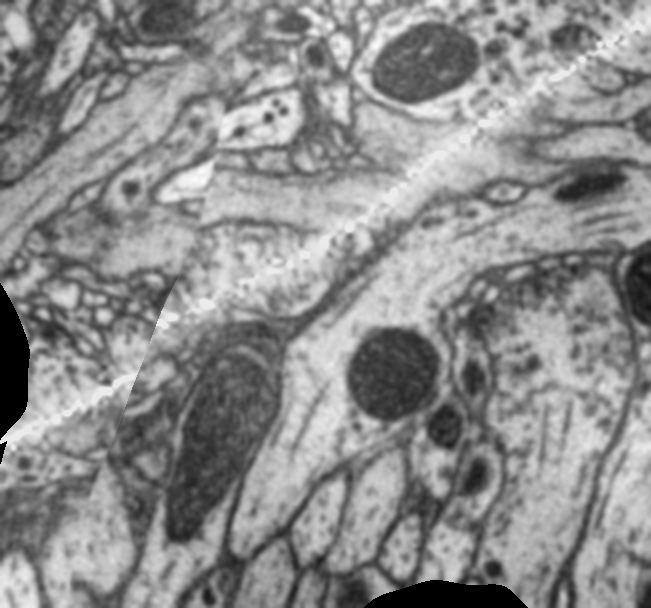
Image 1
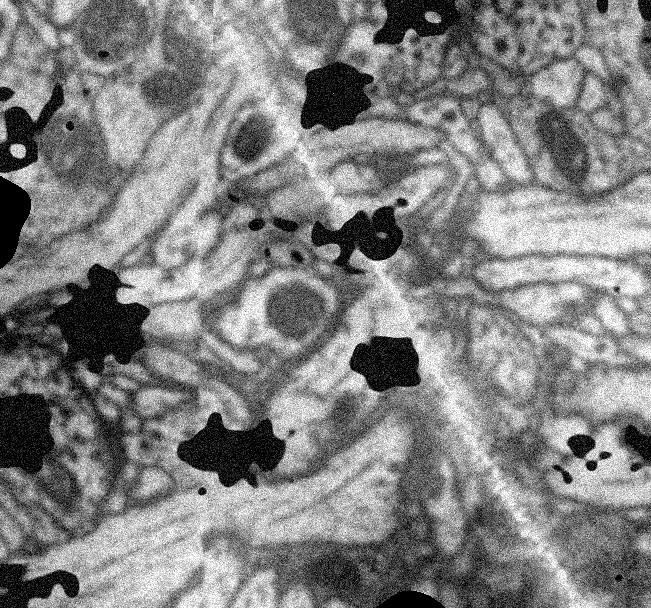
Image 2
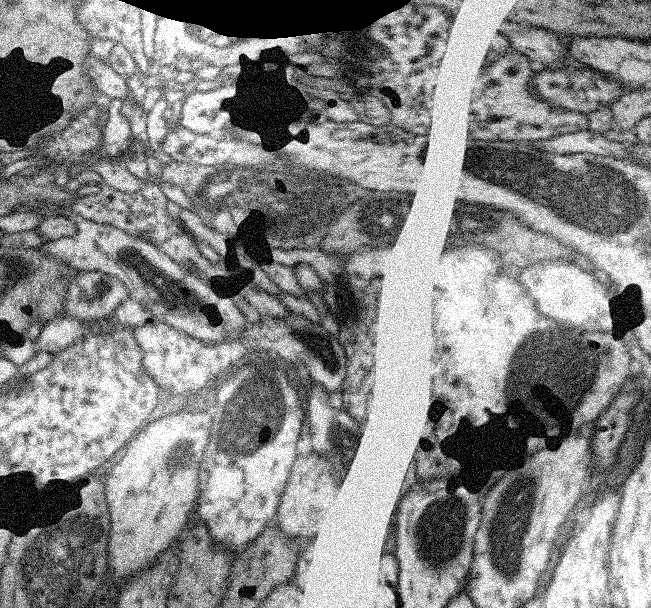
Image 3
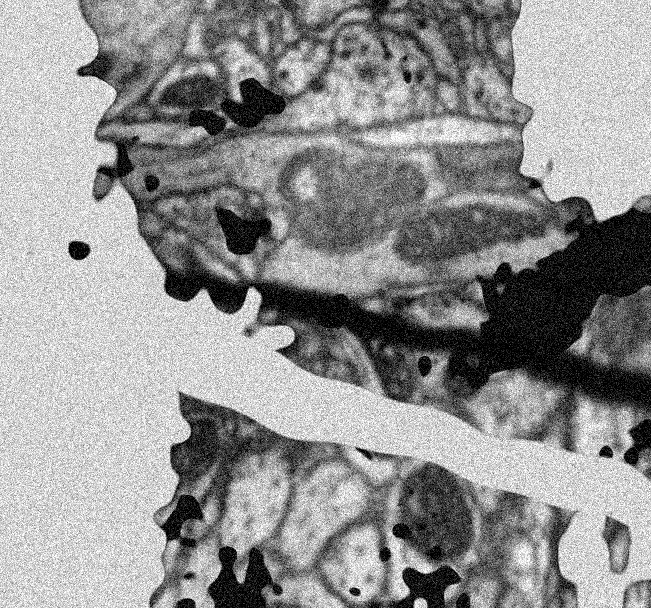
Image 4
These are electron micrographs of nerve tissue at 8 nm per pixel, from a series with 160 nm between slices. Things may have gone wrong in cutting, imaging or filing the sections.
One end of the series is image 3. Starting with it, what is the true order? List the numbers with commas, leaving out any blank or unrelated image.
3, 4, 1, 2

